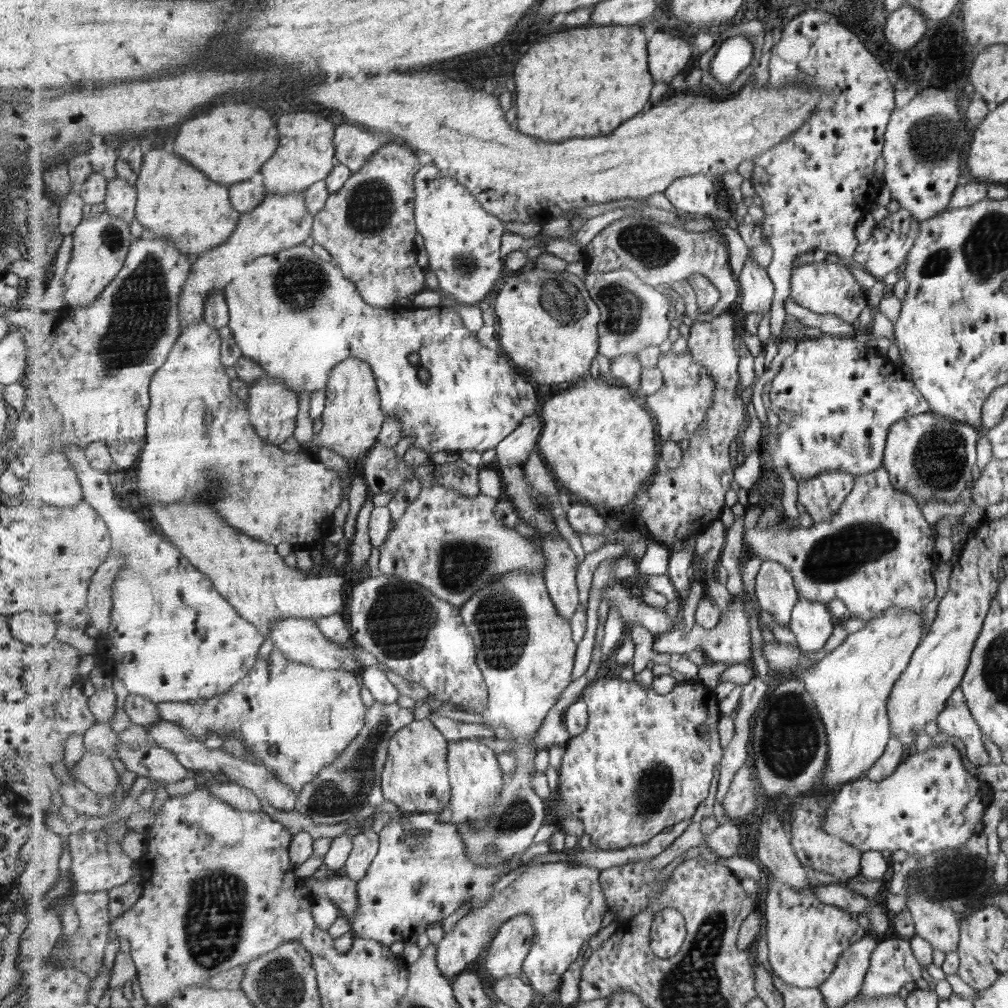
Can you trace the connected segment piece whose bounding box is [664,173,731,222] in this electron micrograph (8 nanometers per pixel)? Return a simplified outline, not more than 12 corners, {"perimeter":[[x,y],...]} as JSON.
{"perimeter":[[710,174],[678,178],[665,192],[677,210],[717,222],[731,217],[719,208]]}

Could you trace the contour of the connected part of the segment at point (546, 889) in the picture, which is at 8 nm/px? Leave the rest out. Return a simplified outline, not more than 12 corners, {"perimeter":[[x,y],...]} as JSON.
{"perimeter":[[529,866],[437,944],[454,980],[511,918],[536,941],[525,984],[551,1000],[610,910],[599,869]]}

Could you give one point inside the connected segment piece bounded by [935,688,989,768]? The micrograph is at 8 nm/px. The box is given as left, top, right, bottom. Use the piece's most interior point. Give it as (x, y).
(955, 720)

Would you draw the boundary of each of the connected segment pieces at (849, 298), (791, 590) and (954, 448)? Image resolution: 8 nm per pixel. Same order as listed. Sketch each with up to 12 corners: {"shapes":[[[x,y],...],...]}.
{"shapes":[[[819,261],[795,267],[791,297],[853,324],[867,293],[853,270]],[[767,560],[756,575],[763,610],[790,628],[801,598],[792,572]],[[927,411],[890,426],[882,467],[920,505],[973,480],[977,432]]]}

